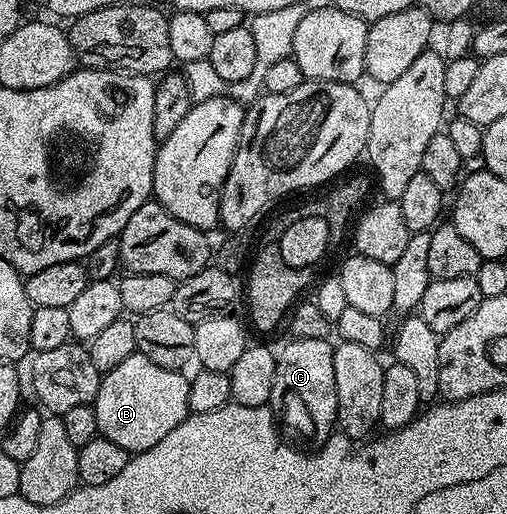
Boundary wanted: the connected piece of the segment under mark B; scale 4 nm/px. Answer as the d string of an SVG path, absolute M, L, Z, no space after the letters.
M138 354L125 358L121 366L113 366L100 379L93 405L98 435L123 447L127 454L157 446L189 414L188 377L183 375Z

